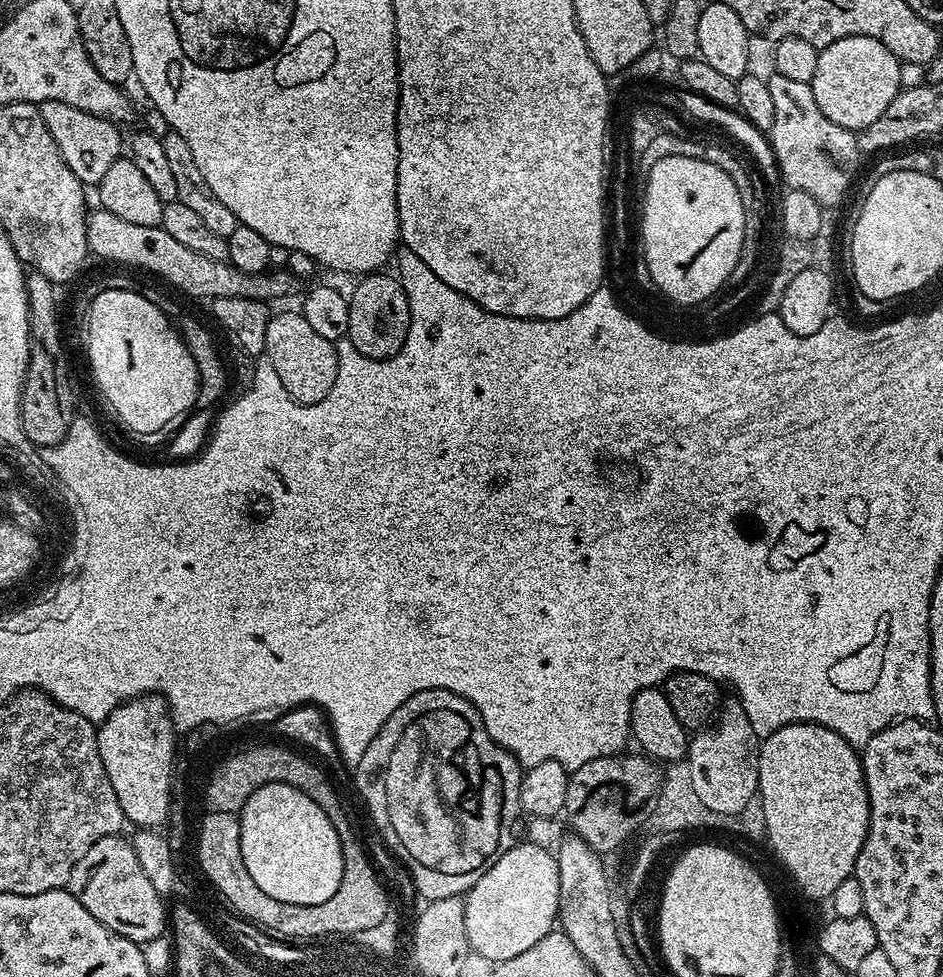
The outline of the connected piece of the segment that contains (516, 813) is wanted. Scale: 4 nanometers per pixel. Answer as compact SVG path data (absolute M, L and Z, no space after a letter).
M435 688L434 690L422 690L418 694L406 698L406 702L402 702L402 706L398 706L398 710L394 710L394 714L390 714L390 718L386 718L382 730L378 730L378 734L374 734L372 748L366 750L364 764L360 764L359 774L355 775L360 780L360 787L355 791L358 793L360 789L364 788L364 791L358 794L359 799L368 807L368 812L372 815L377 830L380 831L379 839L387 845L388 851L400 864L404 863L408 867L406 872L415 888L415 895L420 900L424 899L424 902L435 902L463 897L475 886L478 878L482 878L482 874L486 874L486 870L490 870L490 866L494 866L494 862L498 862L498 858L502 858L502 854L506 854L506 850L510 850L518 843L516 831L520 828L520 816L522 817L521 775L522 765L512 757L510 752L502 746L498 746L494 742L494 738L490 738L480 717L480 711L466 698L445 688Z

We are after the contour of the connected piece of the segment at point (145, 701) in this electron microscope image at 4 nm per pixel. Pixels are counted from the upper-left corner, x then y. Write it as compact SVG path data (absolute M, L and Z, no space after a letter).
M159 694L137 696L119 704L96 729L106 778L110 778L114 794L118 794L125 821L137 824L137 829L156 830L168 823L174 791L172 759L176 756L176 735L172 713Z

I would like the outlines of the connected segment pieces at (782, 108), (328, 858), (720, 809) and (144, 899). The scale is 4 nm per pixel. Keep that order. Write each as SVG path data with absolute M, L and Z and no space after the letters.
M775 74L769 75L767 82L774 102L774 126L770 141L779 168L779 179L783 182L785 180L789 189L797 188L810 194L822 206L838 203L847 194L848 187L852 184L852 175L856 172L856 163L862 159L857 133L851 128L838 126L838 122L830 122L830 118L822 114L822 109L814 99L811 84Z
M266 784L260 789L254 790L249 795L246 802L246 810L244 811L244 857L248 863L248 868L252 871L252 876L256 877L256 882L266 892L270 892L272 896L277 896L278 902L290 904L293 901L297 903L315 903L319 900L325 900L325 897L331 896L333 889L336 888L337 880L340 880L340 866L343 864L342 846L339 845L339 836L335 833L334 826L323 812L321 806L318 806L313 799L308 798L302 790L296 789L292 785L286 784Z
M729 700L723 705L718 721L689 741L686 757L694 793L704 806L723 816L739 814L755 799L759 791L758 758L762 743L740 702Z
M123 835L107 836L82 857L82 862L74 866L74 874L70 874L67 891L71 892L102 926L114 930L114 934L122 934L122 938L142 945L151 939L163 937L166 932L166 904L154 890L150 878L146 878L138 854L134 854L131 839Z

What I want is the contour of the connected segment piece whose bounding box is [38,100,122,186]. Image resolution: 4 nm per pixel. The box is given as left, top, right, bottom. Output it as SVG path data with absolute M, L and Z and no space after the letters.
M43 100L38 107L42 114L42 122L46 122L66 166L74 170L76 177L85 186L99 185L106 170L110 170L110 166L114 166L114 162L121 159L120 132L116 129L119 127L106 118L88 114L86 110L66 106L66 102Z

